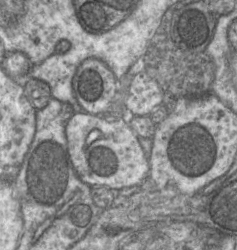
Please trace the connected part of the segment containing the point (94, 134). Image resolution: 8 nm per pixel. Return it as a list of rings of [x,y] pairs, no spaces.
[[[74,113],[65,123],[65,133],[73,168],[81,181],[90,187],[103,186],[118,191],[139,186],[149,177],[149,160],[139,137],[128,125],[128,117],[108,122],[100,115]]]

